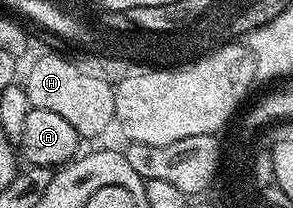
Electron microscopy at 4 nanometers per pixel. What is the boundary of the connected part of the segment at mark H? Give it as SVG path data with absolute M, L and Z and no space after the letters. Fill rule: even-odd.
M41 56L23 72L23 87L30 108L51 110L59 114L82 138L101 136L115 124L114 85L84 75L72 59L65 56Z

